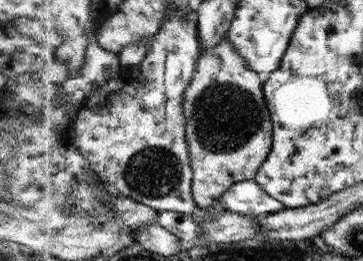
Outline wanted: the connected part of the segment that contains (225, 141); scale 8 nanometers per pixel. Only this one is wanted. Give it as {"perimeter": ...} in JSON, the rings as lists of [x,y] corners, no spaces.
{"perimeter":[[[229,36],[216,47],[202,52],[185,98],[198,206],[208,208],[233,185],[255,180],[274,151],[274,120],[265,85],[266,76],[249,66],[249,60],[236,49]]]}

